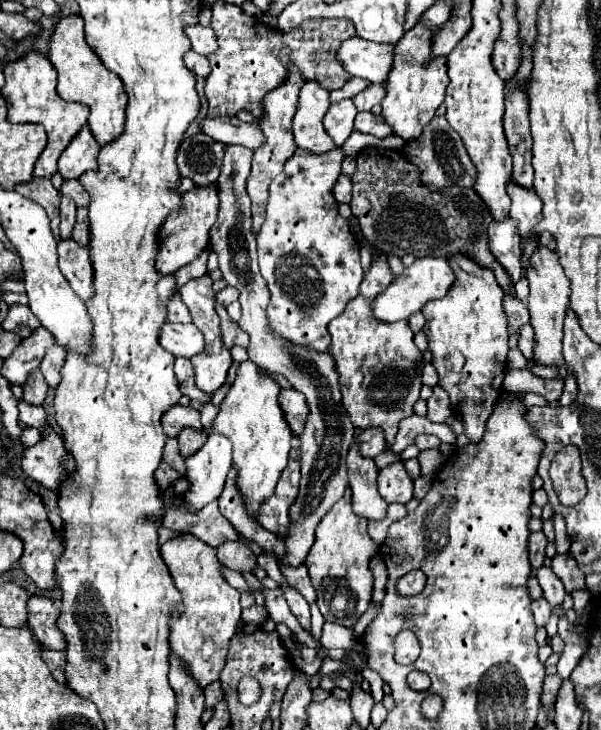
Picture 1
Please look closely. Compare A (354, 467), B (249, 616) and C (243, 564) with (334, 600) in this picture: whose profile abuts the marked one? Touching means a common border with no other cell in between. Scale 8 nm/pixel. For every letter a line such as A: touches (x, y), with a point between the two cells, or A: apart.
A: touches (352, 508)
B: apart
C: apart

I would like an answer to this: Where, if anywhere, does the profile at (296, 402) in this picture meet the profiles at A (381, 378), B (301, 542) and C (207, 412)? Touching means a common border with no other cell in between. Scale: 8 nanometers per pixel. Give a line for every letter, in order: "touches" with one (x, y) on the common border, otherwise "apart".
A: apart
B: touches (307, 406)
C: apart

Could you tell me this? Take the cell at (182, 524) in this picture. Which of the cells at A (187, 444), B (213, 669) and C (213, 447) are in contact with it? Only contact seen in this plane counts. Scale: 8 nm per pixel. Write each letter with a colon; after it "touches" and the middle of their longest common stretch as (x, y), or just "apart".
A: apart
B: touches (199, 539)
C: touches (203, 507)

